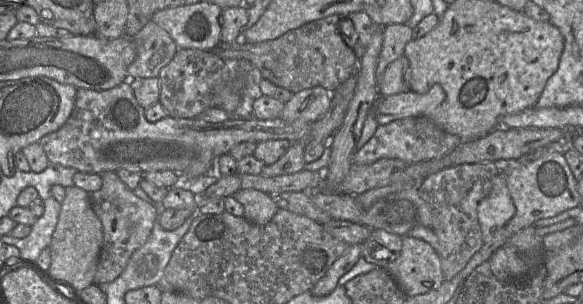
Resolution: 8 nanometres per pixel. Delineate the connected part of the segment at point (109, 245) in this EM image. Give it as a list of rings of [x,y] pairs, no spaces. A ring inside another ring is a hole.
[[[107,171],[100,175],[102,179],[101,188],[98,191],[89,193],[92,209],[101,221],[103,231],[103,242],[93,281],[97,285],[112,282],[123,272],[131,255],[147,241],[156,217],[155,208],[136,197],[132,190],[129,190],[120,180],[116,172]]]

